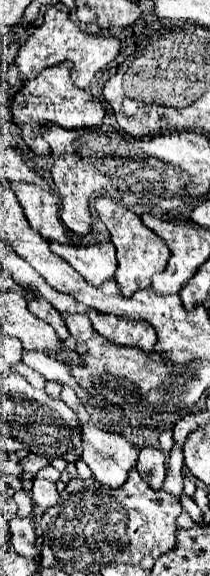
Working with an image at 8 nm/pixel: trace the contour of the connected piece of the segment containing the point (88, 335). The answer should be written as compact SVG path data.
M62 314L70 336L76 340L74 352L80 356L78 364L66 362L70 366L72 378L80 384L82 390L92 394L94 398L106 404L122 404L122 402L138 402L148 394L148 390L158 388L158 382L166 374L170 374L172 364L164 364L160 358L148 356L138 348L126 348L112 342L106 342L90 324L86 314Z

